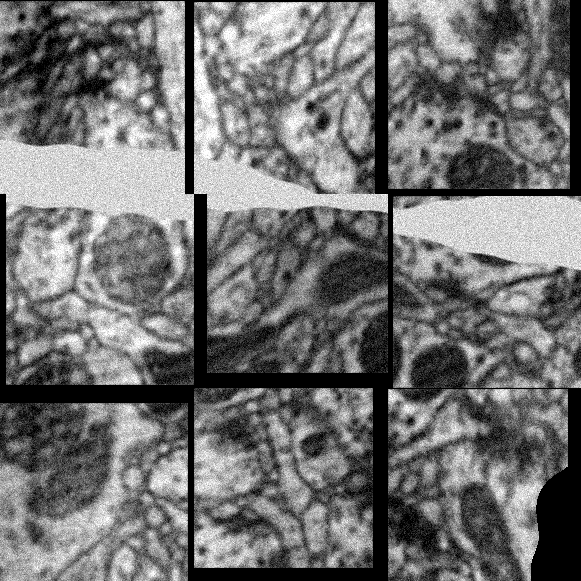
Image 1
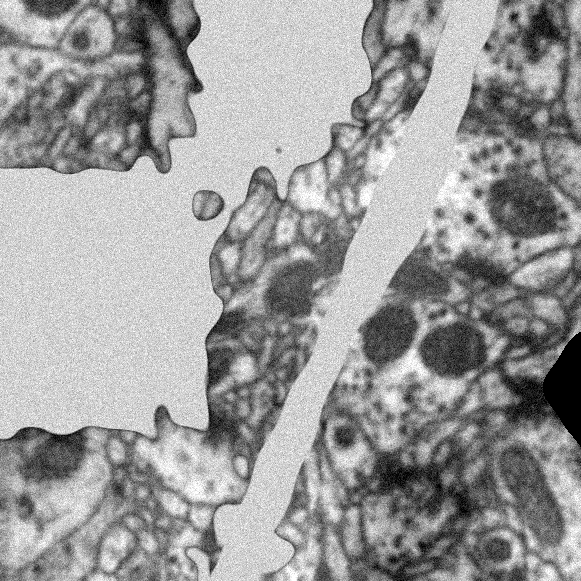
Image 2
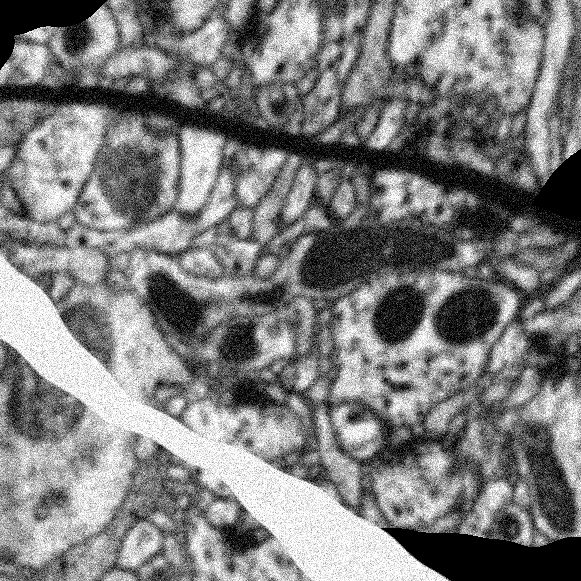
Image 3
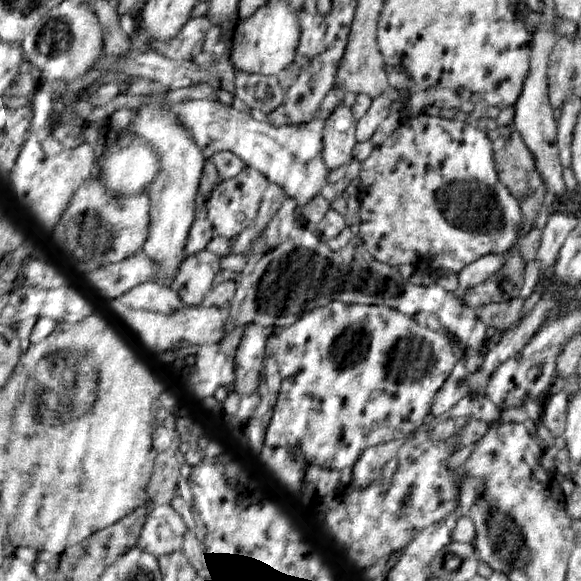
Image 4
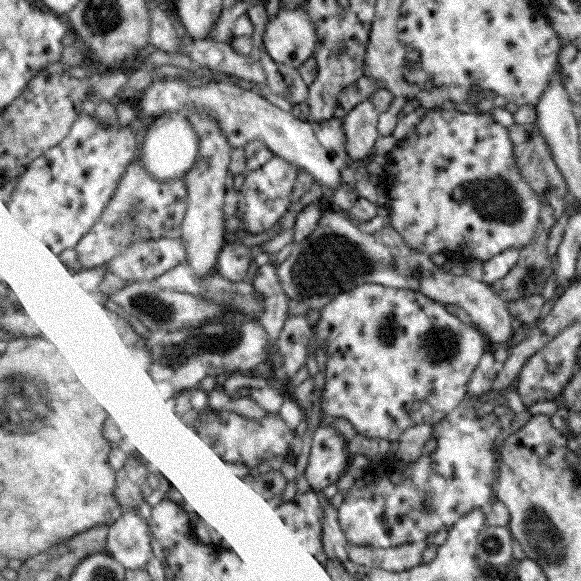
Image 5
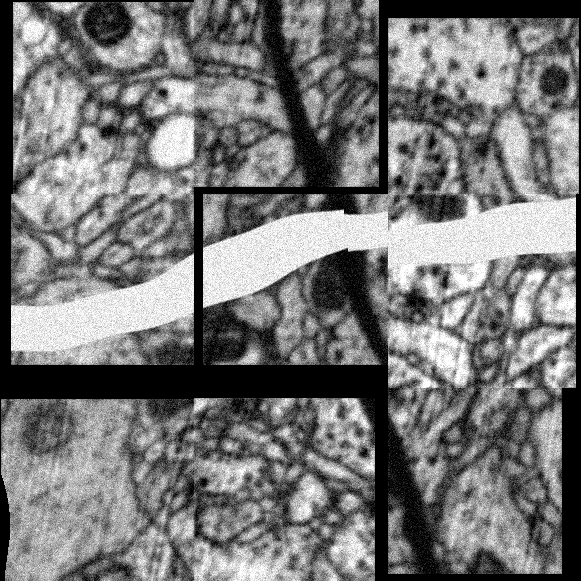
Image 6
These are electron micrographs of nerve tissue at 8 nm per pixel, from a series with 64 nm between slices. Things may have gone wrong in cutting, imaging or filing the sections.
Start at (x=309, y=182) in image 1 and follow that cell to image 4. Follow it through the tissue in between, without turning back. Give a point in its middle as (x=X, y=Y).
(x=285, y=220)

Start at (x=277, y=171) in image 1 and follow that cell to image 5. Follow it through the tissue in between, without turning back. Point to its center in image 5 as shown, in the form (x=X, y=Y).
(x=267, y=196)

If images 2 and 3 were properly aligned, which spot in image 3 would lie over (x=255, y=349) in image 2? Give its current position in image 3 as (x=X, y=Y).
(x=300, y=322)

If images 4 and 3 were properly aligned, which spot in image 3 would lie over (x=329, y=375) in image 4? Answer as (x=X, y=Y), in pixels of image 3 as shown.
(x=380, y=343)

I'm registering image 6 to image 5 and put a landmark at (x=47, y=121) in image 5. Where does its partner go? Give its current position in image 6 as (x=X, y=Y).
(x=53, y=125)

